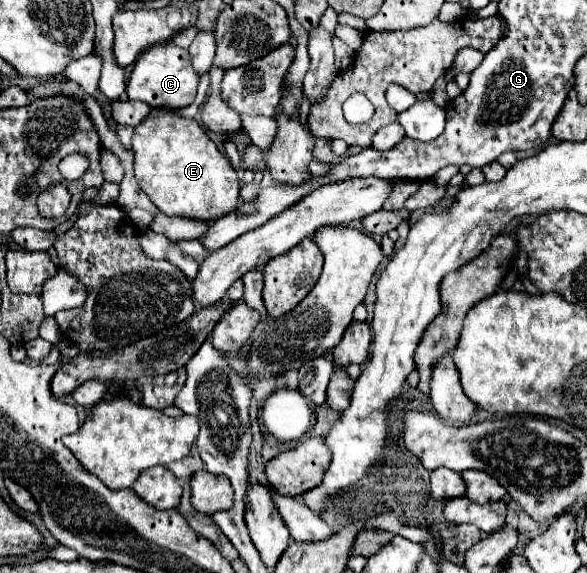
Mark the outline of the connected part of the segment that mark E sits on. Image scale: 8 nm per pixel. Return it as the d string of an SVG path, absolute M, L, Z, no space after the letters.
M152 109L150 115L134 127L132 149L134 177L160 213L210 223L242 205L234 167L194 119L180 117L168 109Z

